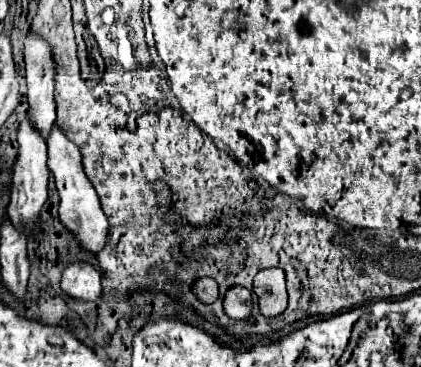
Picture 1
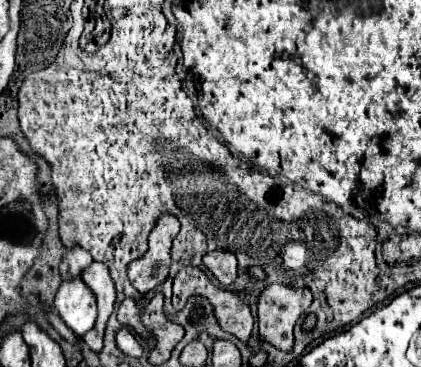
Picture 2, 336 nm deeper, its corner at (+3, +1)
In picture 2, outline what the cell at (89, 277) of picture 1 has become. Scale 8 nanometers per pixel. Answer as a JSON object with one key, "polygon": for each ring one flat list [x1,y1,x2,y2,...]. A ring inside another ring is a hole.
{"polygon":[[82,279,64,281,60,285,54,297,54,309,78,337,84,337,96,321,96,299]]}

